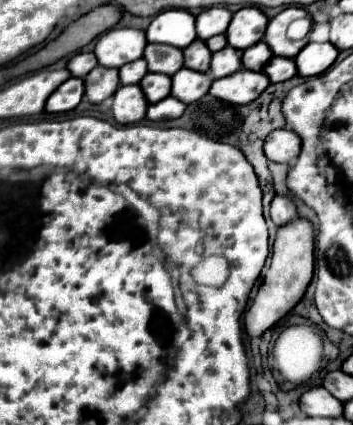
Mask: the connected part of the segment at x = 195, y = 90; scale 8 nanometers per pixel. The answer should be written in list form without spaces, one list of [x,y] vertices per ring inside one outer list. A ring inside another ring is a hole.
[[[183,67],[171,77],[171,81],[173,81],[171,95],[183,103],[193,103],[199,101],[209,91],[213,77],[209,73],[199,73]]]

